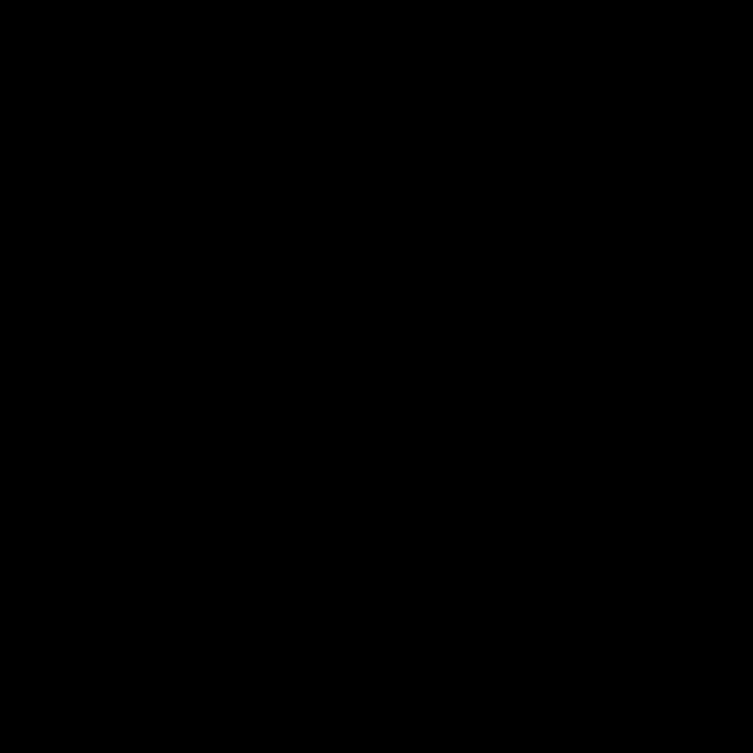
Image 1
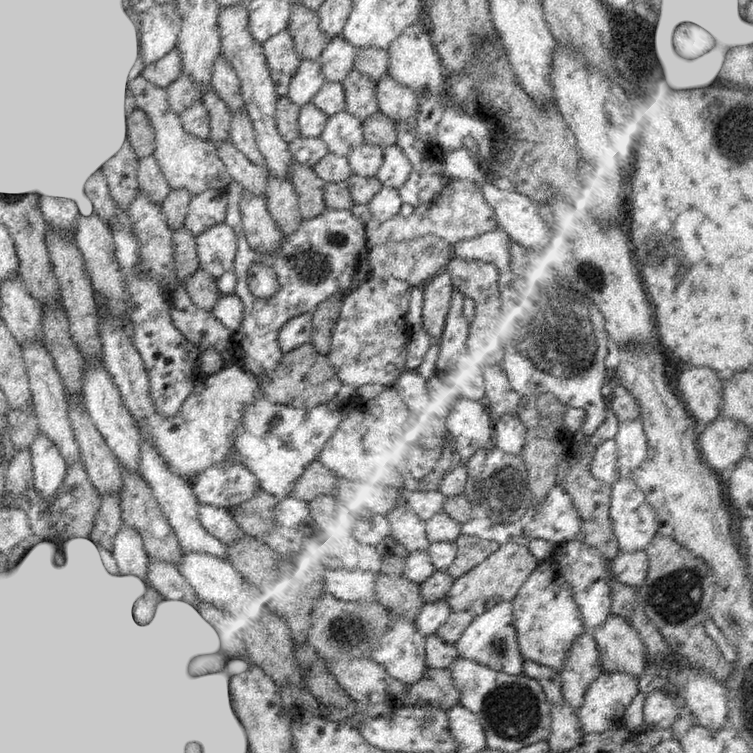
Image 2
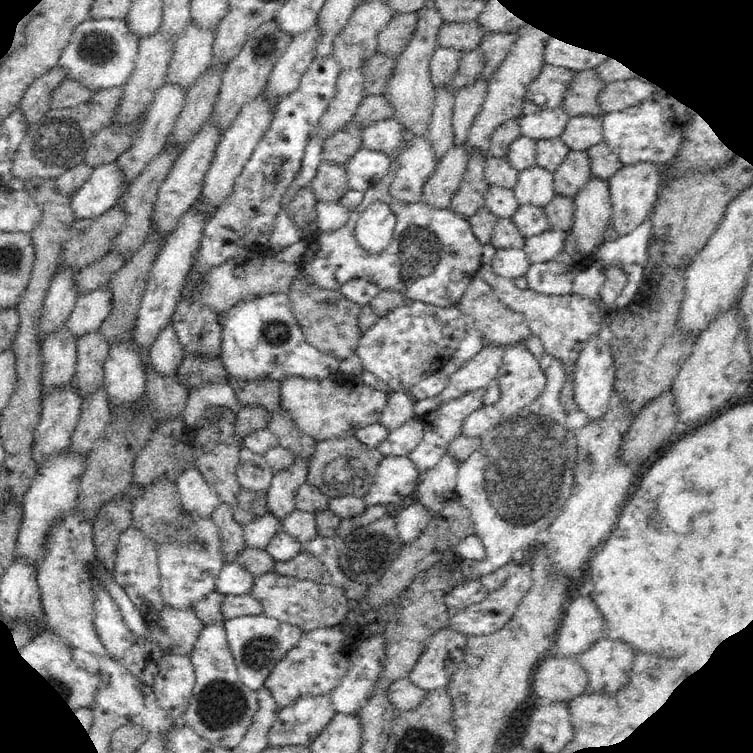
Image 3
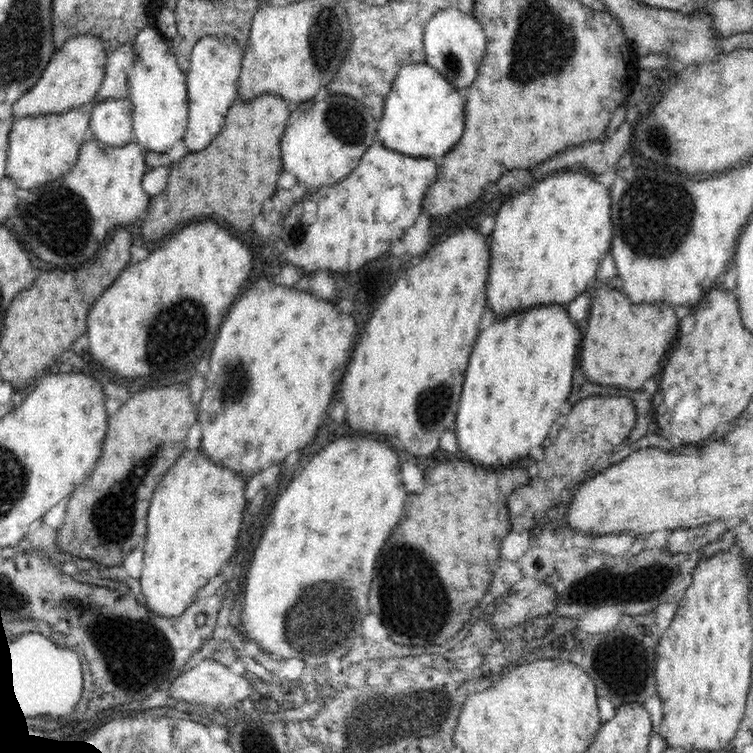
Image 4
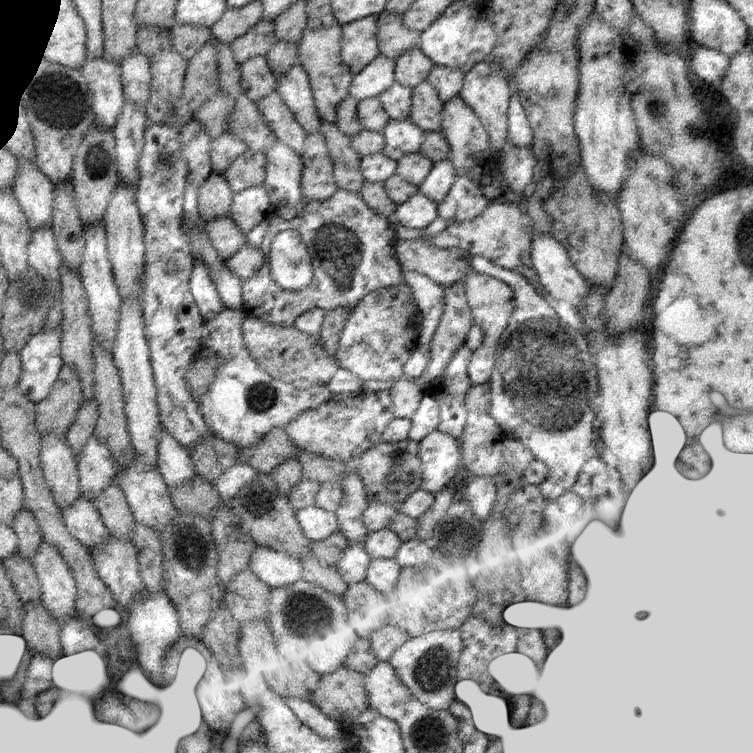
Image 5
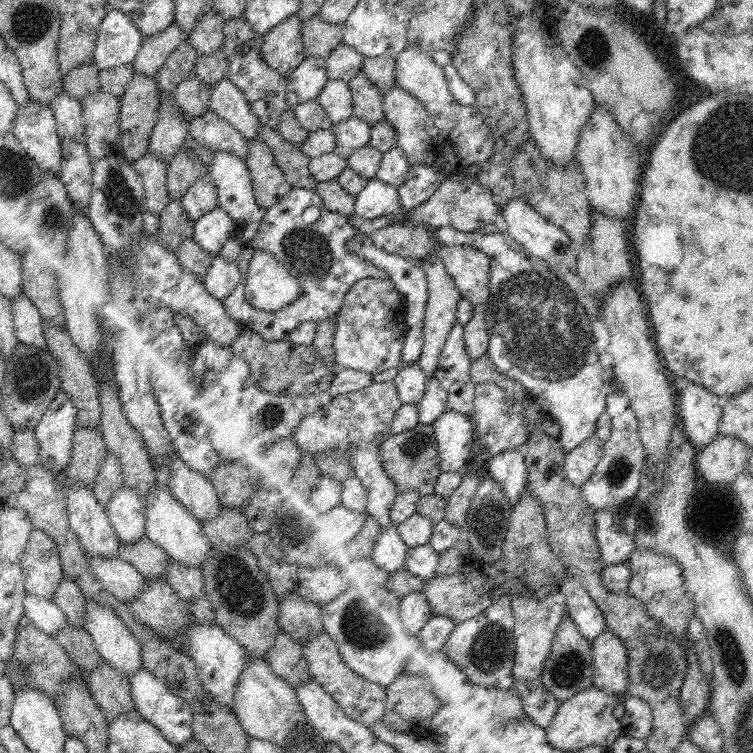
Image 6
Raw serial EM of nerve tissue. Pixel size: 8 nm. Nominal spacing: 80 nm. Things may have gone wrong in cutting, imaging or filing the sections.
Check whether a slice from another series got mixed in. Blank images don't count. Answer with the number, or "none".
4

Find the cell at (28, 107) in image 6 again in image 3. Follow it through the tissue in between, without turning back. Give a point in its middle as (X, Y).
(299, 13)

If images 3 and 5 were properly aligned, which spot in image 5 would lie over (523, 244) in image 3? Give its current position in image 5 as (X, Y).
(422, 188)

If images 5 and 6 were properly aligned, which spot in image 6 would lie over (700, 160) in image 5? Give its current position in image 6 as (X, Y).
(642, 83)

